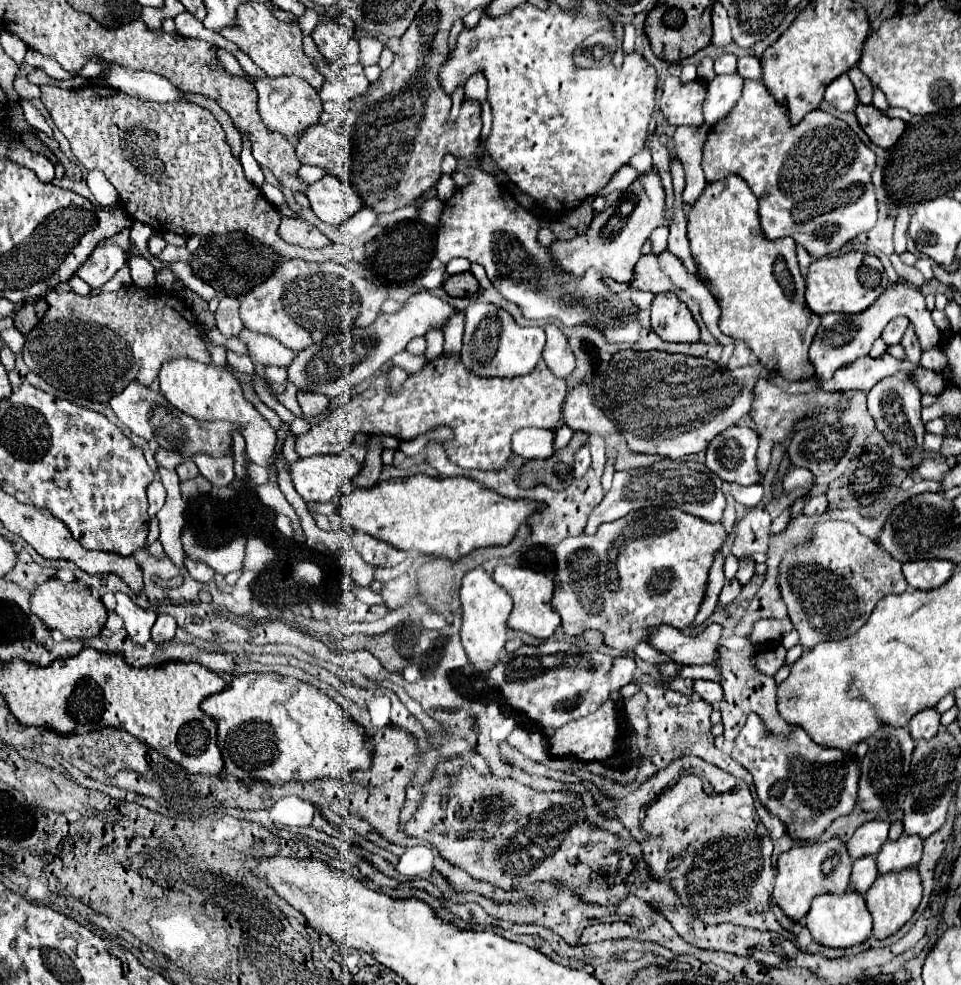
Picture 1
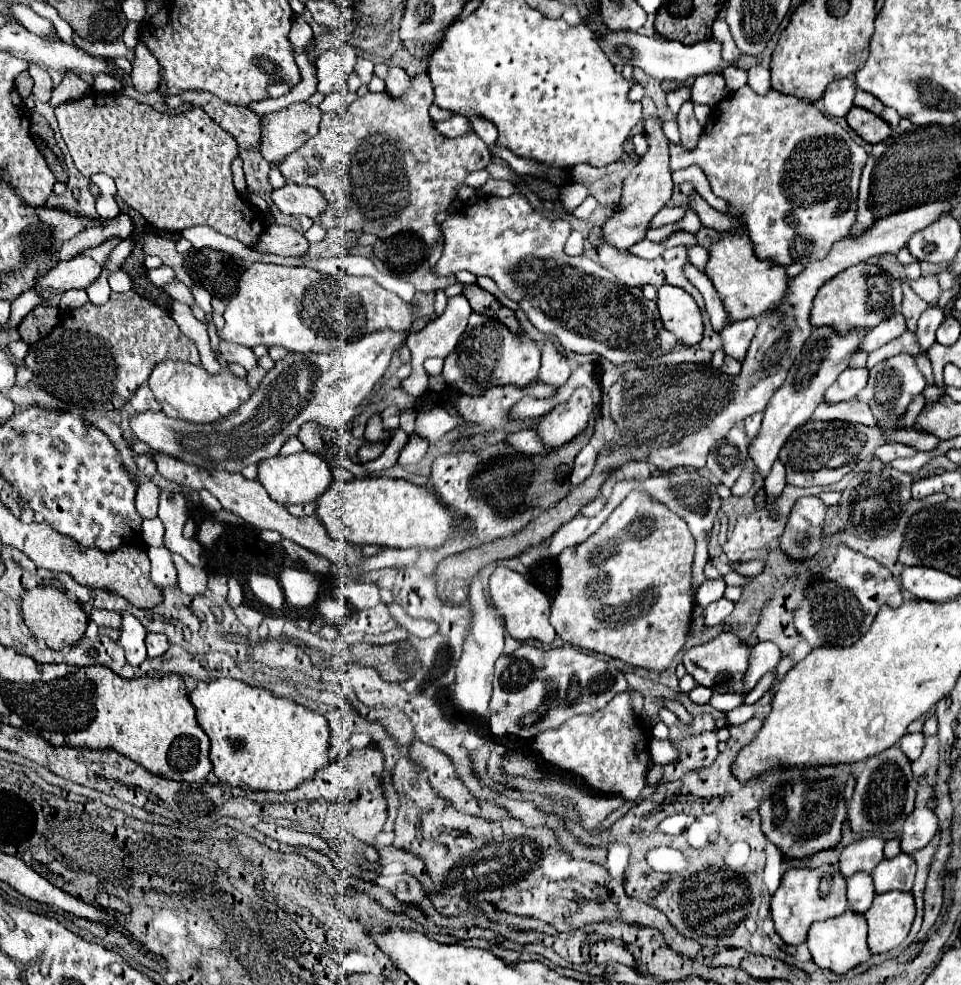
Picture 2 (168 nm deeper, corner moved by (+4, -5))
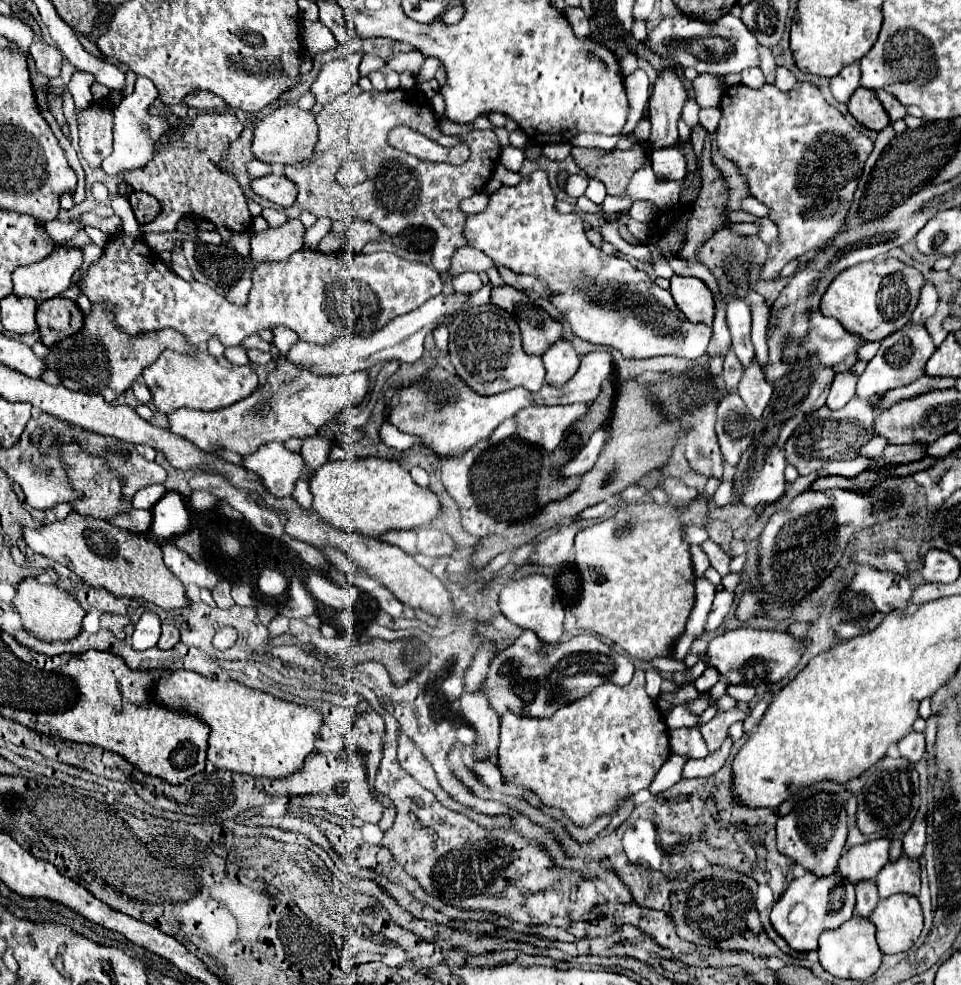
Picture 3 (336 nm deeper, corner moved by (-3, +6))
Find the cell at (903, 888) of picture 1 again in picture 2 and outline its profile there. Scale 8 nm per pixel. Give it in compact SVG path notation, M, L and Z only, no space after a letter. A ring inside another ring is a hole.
M904 891L876 893L872 907L864 913L868 921L868 947L872 953L886 953L898 947L914 919L914 897Z

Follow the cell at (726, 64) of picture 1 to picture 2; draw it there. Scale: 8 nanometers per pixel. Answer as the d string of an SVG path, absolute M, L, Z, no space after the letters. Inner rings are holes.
M728 65L726 71L722 71L722 77L726 79L726 89L728 91L736 91L740 87L746 85L746 71L734 65Z

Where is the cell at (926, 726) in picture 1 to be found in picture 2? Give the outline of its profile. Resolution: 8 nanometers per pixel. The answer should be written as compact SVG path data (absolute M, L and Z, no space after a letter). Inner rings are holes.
M908 733L900 739L900 747L908 759L918 759L924 749L924 733Z

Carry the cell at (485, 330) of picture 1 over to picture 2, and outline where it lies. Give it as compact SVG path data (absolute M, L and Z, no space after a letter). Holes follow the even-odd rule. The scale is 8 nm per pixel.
M472 313L464 335L460 337L454 353L444 359L442 377L450 387L468 395L480 395L492 385L518 385L524 387L538 377L540 349L524 331L512 333L498 319Z

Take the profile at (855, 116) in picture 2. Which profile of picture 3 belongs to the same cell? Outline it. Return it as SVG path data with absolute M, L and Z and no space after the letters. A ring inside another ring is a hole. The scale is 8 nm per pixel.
M859 86L853 92L853 96L847 102L847 106L849 106L849 112L853 114L853 118L859 124L863 124L865 128L869 128L869 130L879 132L885 126L889 126L889 122L891 122L889 116L887 116L887 112L885 112L885 108L881 106L875 90Z

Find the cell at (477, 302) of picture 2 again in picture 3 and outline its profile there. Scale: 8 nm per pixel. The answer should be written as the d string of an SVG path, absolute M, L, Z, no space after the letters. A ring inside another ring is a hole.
M513 286L493 288L491 302L503 310L509 310L517 318L523 350L527 354L543 356L547 348L563 338L563 324L551 318L523 290L517 290Z

